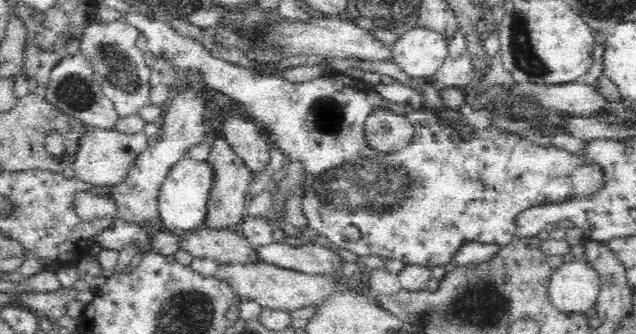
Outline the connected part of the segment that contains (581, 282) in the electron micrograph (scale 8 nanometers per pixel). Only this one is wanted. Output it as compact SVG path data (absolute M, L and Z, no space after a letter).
M573 261L564 263L554 271L550 284L550 297L560 311L585 315L586 312L597 309L597 300L600 293L600 280L594 268L588 262Z

